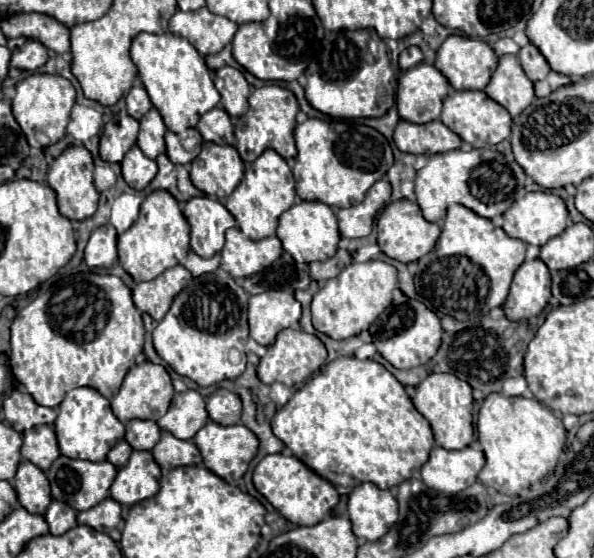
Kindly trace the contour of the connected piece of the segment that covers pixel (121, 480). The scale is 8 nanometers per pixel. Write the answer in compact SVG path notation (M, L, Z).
M133 450L127 466L117 472L111 486L111 498L123 506L133 506L145 498L151 498L159 490L161 468L151 452Z

